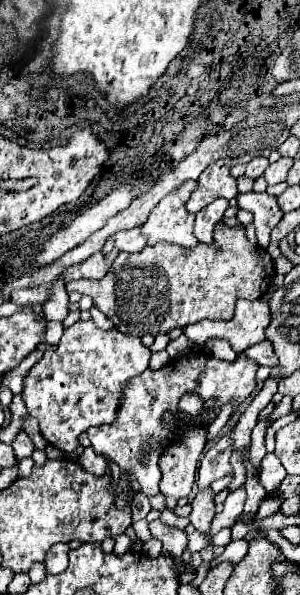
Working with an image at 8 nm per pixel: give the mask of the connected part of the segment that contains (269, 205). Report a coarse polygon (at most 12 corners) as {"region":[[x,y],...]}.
{"region":[[239,194],[237,206],[255,218],[257,244],[269,246],[281,222],[275,196]]}

